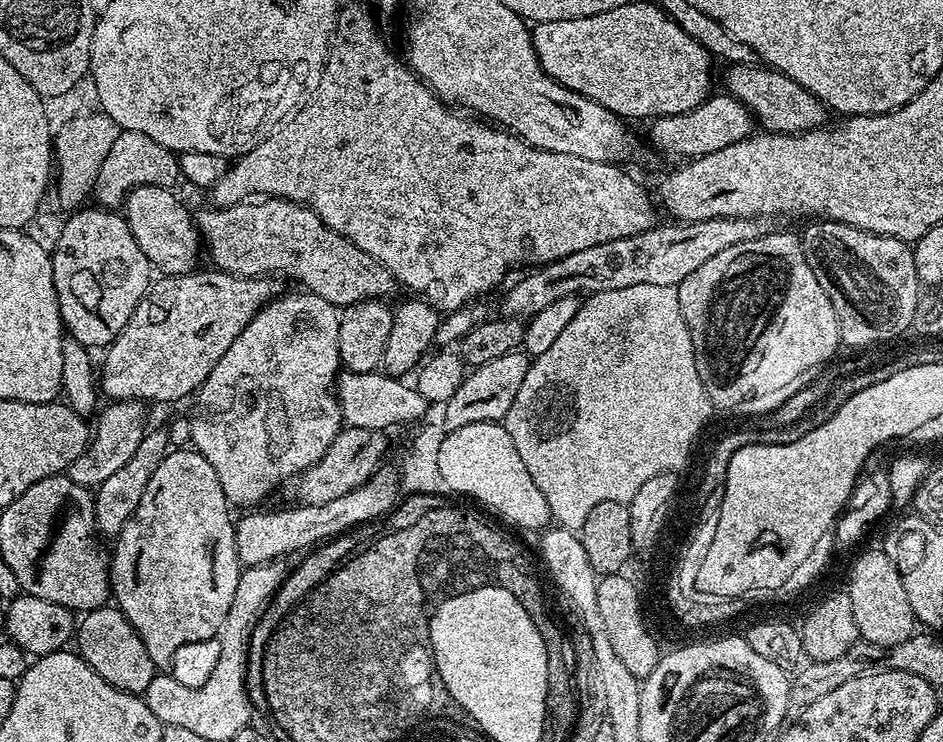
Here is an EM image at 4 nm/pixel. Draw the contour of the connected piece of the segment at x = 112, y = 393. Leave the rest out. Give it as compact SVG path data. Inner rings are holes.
M195 270L190 273L188 273L185 276L165 276L161 275L159 279L155 281L149 287L148 293L144 295L142 298L142 302L139 306L136 307L134 310L134 314L130 314L130 322L126 322L126 326L122 330L122 334L118 334L118 338L116 341L113 342L113 344L108 345L106 351L103 353L104 356L104 369L100 368L98 372L98 388L101 393L105 396L108 395L107 398L109 401L115 402L118 400L143 400L145 402L151 402L151 400L157 400L160 404L172 404L175 402L175 400L180 400L183 398L183 396L191 397L193 393L195 393L204 383L206 382L206 378L210 378L210 370L214 370L214 366L218 366L218 358L222 358L222 354L226 354L226 350L230 350L230 342L234 342L234 338L238 338L238 334L242 334L242 330L246 330L246 326L250 326L250 322L255 318L256 315L258 315L261 310L263 310L269 300L273 299L274 292L272 292L272 284L273 281L271 279L265 278L263 276L235 276L234 274L230 274L229 272L222 272L219 270L211 270L212 272L201 272L201 270Z

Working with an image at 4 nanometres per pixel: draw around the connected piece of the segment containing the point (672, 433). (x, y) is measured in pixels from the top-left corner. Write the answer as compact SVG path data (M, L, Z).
M626 286L622 290L606 290L593 292L581 303L580 309L566 325L566 330L559 334L550 347L541 356L535 357L529 363L526 378L514 398L514 406L504 415L504 429L514 438L514 446L518 455L530 470L530 478L542 490L546 498L546 506L550 506L552 520L559 527L579 530L586 522L586 514L598 506L598 502L622 502L627 504L638 494L638 489L654 474L663 472L679 473L680 467L688 460L692 452L692 443L696 435L704 428L708 415L713 415L714 409L708 392L704 388L702 378L698 374L698 366L694 358L694 346L690 338L690 330L686 326L686 318L682 318L682 310L678 306L678 294L670 286Z

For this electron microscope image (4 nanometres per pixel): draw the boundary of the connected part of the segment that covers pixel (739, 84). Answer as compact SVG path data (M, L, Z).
M759 63L734 64L727 71L724 76L727 95L738 98L738 102L746 105L763 131L794 134L825 127L827 120L824 119L830 116L829 109L794 78Z

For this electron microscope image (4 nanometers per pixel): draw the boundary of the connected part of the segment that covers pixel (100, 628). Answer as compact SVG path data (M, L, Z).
M115 606L95 608L93 612L83 613L75 629L74 644L77 644L75 647L78 649L78 655L107 684L123 692L147 693L151 689L152 680L158 675L154 662L150 662L146 646L142 646L142 638L138 638L134 626L130 626L130 622Z

